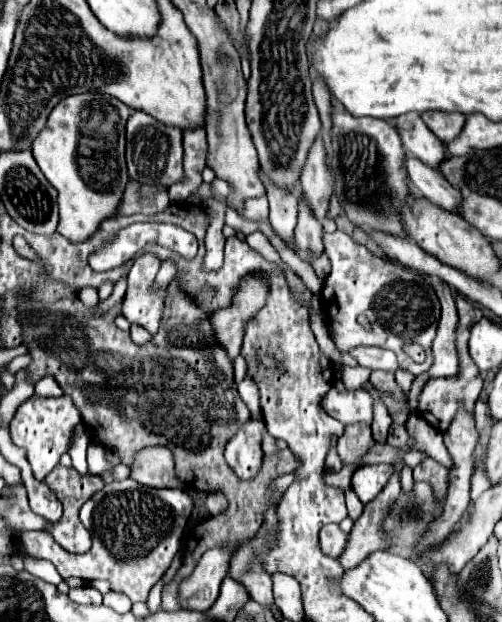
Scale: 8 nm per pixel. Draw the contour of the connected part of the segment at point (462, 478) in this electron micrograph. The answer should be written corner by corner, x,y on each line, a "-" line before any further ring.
458,410
454,422
450,424
450,430
444,432
444,444
452,456
452,468
450,468
450,478
448,478
448,494
446,494
446,504
442,510
442,518
430,526
430,534
426,534
426,542
422,542
422,546
418,546
418,552
424,550
426,546
432,546
434,542
438,542
438,538
446,538
446,534
450,534
450,530
454,530
456,522
460,522
462,514
466,512
468,504
470,504
470,478
474,472
474,450
478,444
478,432
474,426
474,414
468,410

